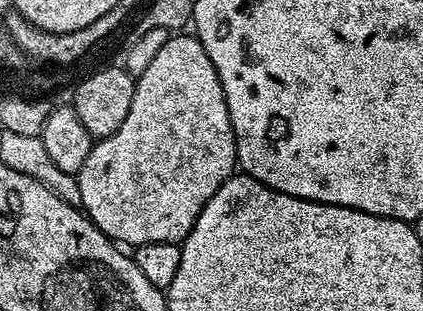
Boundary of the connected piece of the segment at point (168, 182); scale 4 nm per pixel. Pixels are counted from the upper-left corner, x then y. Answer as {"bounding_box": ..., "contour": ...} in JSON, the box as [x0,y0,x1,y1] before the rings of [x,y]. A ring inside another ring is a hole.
{"bounding_box":[75,33,237,249],"contour":[[[176,33],[173,34],[166,41],[162,49],[155,54],[154,61],[147,66],[146,71],[136,79],[134,97],[130,101],[130,113],[126,113],[126,121],[122,121],[122,125],[118,125],[118,129],[114,133],[110,133],[110,137],[97,139],[93,142],[92,148],[90,149],[90,157],[86,157],[82,169],[75,177],[76,184],[78,185],[78,193],[82,193],[80,207],[84,214],[87,215],[88,220],[91,221],[106,238],[120,245],[129,243],[129,248],[135,249],[142,245],[157,243],[158,241],[180,243],[185,239],[190,233],[190,229],[194,229],[194,221],[198,221],[198,213],[202,213],[206,201],[210,201],[210,197],[214,197],[214,193],[218,193],[218,189],[234,174],[237,167],[236,134],[230,125],[230,113],[226,109],[226,97],[222,93],[222,81],[218,81],[218,73],[210,61],[206,49],[200,44],[195,34]]]}

